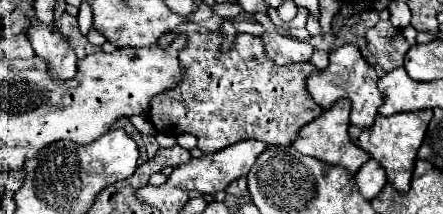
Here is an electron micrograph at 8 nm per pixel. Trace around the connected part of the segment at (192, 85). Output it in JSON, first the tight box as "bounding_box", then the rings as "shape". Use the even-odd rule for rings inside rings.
{"bounding_box":[147,22,323,152],"shape":[[[183,22],[181,26],[173,28],[165,36],[161,36],[159,44],[163,48],[167,48],[173,44],[173,40],[177,36],[187,36],[187,46],[183,50],[179,50],[179,62],[183,66],[185,76],[179,86],[175,86],[173,90],[169,90],[165,94],[159,94],[151,100],[147,118],[157,132],[165,132],[165,134],[173,134],[173,136],[189,132],[197,138],[197,148],[201,148],[203,152],[219,152],[239,140],[249,140],[249,138],[261,140],[267,144],[285,146],[297,138],[297,132],[303,126],[313,122],[323,112],[313,102],[313,98],[309,96],[309,92],[305,88],[305,80],[313,72],[317,72],[317,68],[311,62],[287,64],[287,66],[273,64],[269,60],[269,56],[265,56],[261,38],[251,36],[251,34],[237,34],[231,50],[221,54],[219,46],[223,42],[223,34],[209,32],[207,28],[193,24],[193,22]]]}

